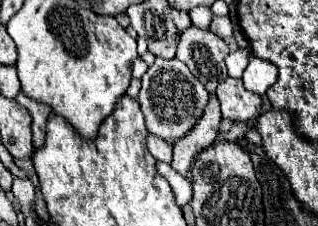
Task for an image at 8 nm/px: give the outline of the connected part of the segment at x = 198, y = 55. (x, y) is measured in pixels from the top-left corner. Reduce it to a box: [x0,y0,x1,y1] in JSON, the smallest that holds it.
[176,26,228,94]

